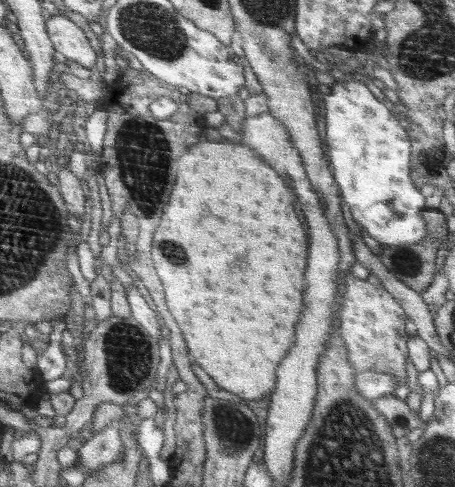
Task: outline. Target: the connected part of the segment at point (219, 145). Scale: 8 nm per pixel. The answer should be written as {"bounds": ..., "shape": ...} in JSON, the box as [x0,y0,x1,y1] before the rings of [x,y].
{"bounds":[153,139,307,401],"shape":[[[203,139],[192,145],[179,159],[179,175],[171,193],[171,201],[165,207],[161,223],[153,235],[153,261],[157,261],[157,273],[161,273],[161,281],[165,281],[167,307],[173,313],[175,321],[181,325],[181,331],[185,333],[185,341],[189,341],[189,353],[195,357],[201,369],[207,371],[207,375],[219,388],[248,401],[259,400],[276,388],[275,369],[295,341],[295,323],[299,321],[303,309],[303,287],[305,287],[303,271],[305,271],[305,257],[307,257],[305,245],[307,241],[305,241],[303,227],[291,205],[291,193],[285,189],[283,179],[265,161],[261,161],[249,146],[229,139],[222,139],[220,142]]]}

